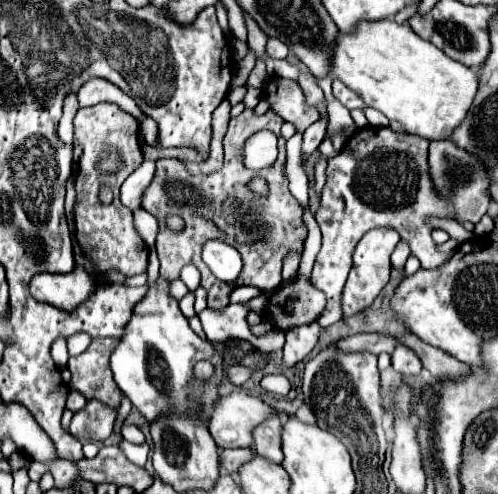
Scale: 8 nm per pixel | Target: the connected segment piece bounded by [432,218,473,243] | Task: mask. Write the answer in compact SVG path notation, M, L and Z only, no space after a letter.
M432 218L432 228L434 228L434 230L445 230L452 239L457 240L459 243L471 240L473 237L473 233L467 231L463 225L456 220Z

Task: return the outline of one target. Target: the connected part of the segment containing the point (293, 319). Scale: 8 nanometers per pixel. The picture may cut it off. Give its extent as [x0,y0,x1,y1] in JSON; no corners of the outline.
[268,278,326,330]

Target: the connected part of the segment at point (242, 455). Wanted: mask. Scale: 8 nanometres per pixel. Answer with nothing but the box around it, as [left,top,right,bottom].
[220,448,256,474]

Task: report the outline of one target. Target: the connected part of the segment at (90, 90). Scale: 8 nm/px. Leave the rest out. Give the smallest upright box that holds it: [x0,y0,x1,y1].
[78,78,146,124]

